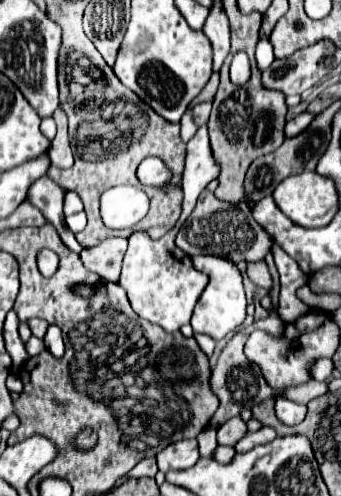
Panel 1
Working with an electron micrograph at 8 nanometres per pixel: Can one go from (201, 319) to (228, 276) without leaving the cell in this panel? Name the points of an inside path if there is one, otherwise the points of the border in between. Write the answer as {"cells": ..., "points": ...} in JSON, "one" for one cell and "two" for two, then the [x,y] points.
{"cells":"one","points":[[216,299]]}

